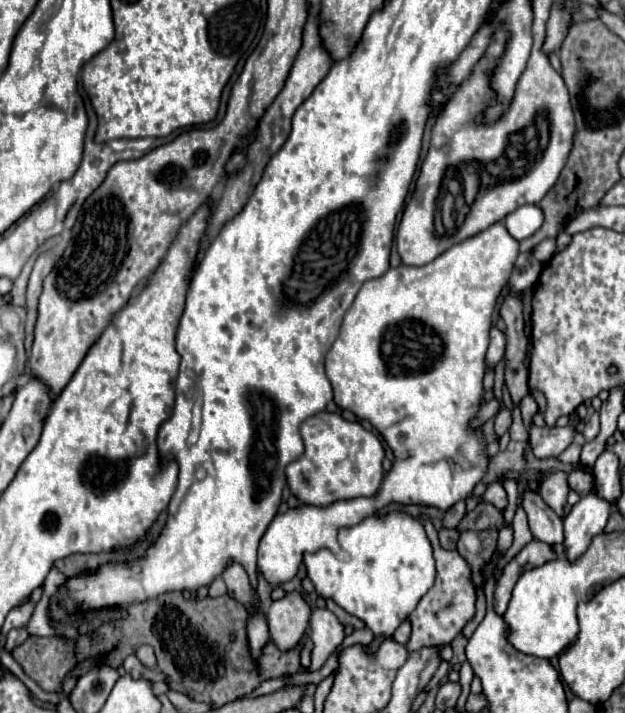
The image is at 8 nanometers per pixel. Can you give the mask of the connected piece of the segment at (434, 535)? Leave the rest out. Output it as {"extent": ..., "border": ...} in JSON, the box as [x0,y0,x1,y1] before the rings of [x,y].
{"extent":[408,520,476,647],"border":[[[426,520],[423,522],[426,534],[432,544],[434,561],[436,561],[436,583],[434,587],[420,599],[418,607],[408,615],[408,621],[412,625],[412,637],[410,647],[432,647],[432,645],[450,645],[452,639],[464,629],[464,625],[474,617],[476,613],[476,589],[470,581],[472,569],[468,561],[454,549],[446,551],[442,549],[438,540],[438,531],[434,525]]]}

